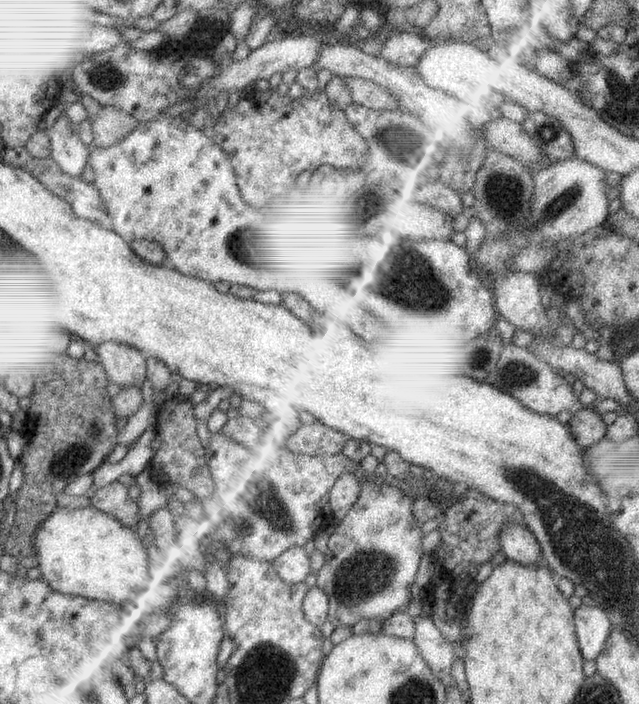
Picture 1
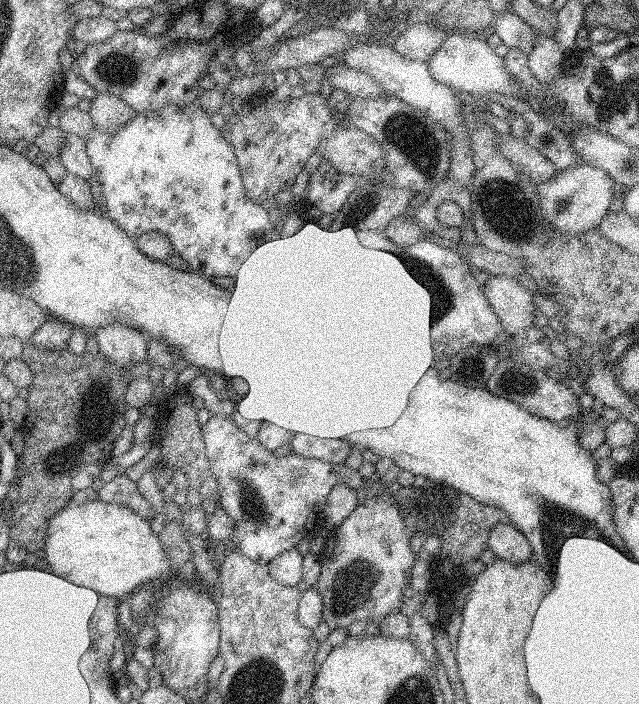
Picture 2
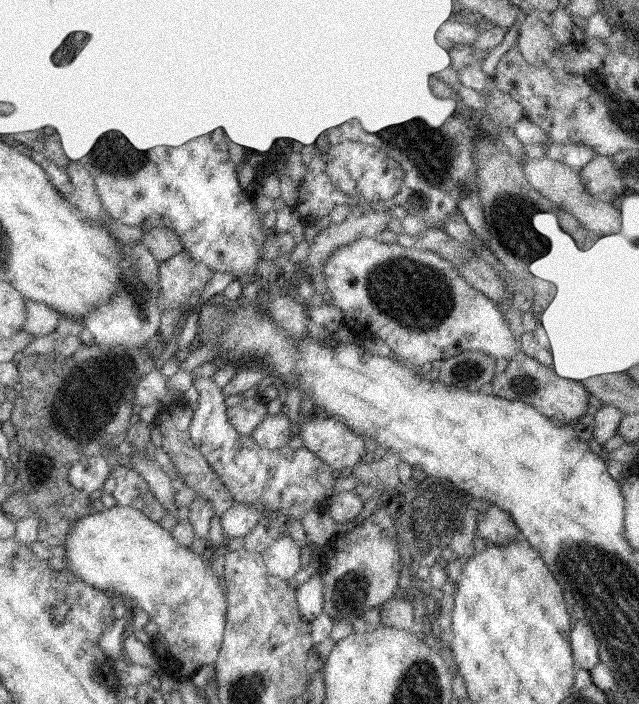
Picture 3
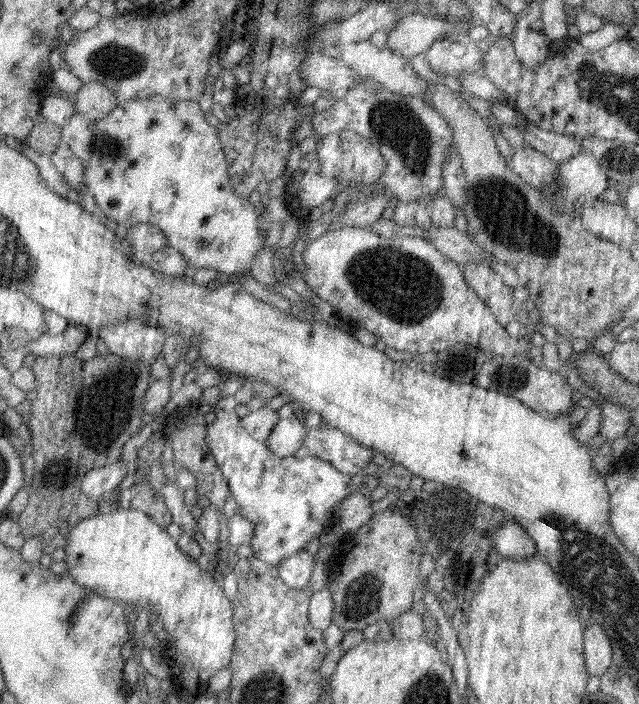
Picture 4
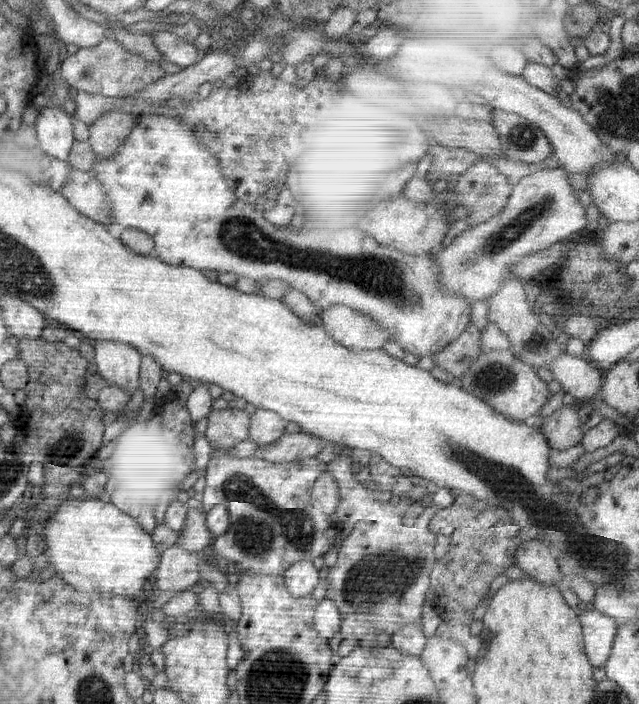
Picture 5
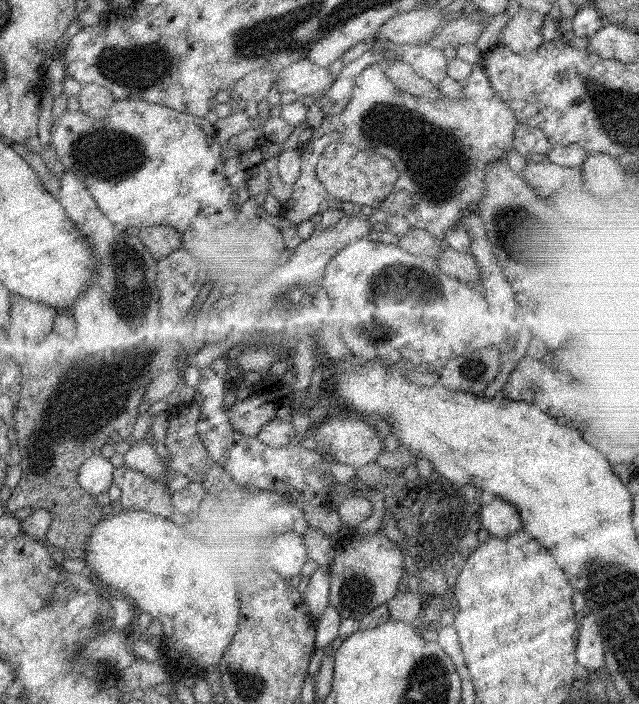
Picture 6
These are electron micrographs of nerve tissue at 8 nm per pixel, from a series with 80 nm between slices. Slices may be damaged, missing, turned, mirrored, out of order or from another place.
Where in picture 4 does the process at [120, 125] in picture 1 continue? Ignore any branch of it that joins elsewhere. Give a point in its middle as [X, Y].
[98, 101]

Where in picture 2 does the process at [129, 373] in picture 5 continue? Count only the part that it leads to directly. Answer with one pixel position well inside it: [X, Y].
[126, 346]

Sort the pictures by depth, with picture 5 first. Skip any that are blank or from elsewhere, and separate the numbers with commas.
5, 1, 2, 4, 3, 6

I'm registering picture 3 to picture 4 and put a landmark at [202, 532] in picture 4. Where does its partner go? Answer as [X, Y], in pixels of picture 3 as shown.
[191, 525]

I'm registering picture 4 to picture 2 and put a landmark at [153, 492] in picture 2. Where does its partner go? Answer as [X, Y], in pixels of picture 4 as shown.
[164, 499]

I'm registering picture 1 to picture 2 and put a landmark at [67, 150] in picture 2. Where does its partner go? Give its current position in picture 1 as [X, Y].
[63, 156]

